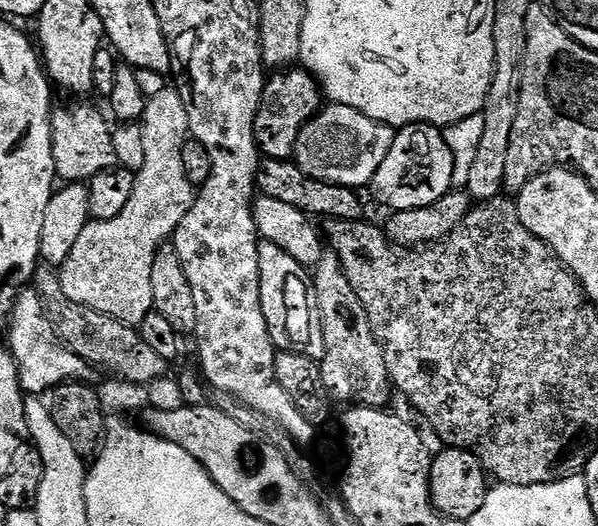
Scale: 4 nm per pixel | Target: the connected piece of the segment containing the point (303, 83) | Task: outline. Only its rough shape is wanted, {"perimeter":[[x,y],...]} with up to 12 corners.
{"perimeter":[[303,67],[267,78],[256,148],[287,161],[322,90]]}

